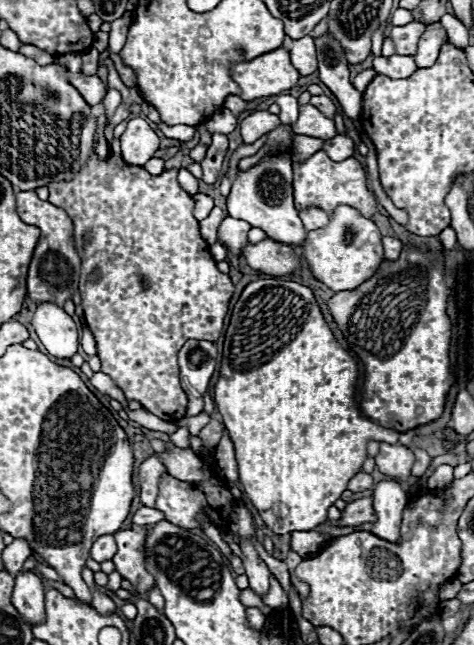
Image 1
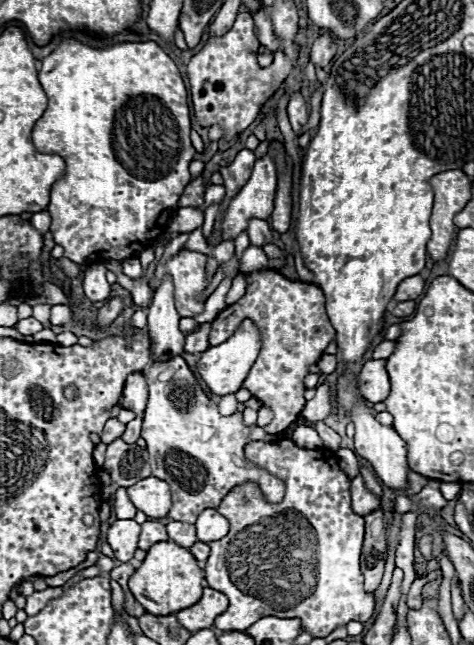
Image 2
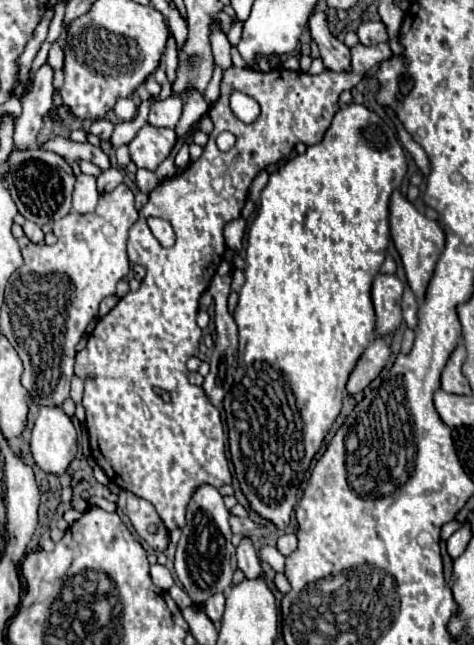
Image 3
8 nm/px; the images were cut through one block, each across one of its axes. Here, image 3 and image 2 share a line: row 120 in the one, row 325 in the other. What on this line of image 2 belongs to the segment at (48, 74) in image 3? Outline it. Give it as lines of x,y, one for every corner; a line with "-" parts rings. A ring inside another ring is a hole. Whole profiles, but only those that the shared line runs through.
24,318
24,320
18,320
18,324
14,326
20,334
24,334
24,336
32,336
32,334
36,334
36,332
40,332
44,326
36,320
36,318

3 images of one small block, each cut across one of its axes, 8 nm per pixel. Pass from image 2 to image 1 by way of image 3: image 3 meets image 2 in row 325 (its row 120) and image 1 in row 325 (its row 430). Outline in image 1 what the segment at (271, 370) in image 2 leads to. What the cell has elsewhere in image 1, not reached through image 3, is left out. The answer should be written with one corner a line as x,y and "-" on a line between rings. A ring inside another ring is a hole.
92,154
86,168
82,168
74,180
48,186
48,200
54,206
64,208
74,222
74,244
82,258
82,308
86,324
96,338
102,372
114,380
126,394
126,400
138,400
144,410
166,422
182,420
188,404
178,378
178,350
186,340
218,340
224,328
228,302
234,294
230,276
216,268
208,250
210,246
200,236
198,220
192,216
194,200
180,188
176,174
178,170
164,170
160,176
150,176
140,166
118,166
118,160
112,154
104,162
-
86,230
92,230
92,238
88,244
82,244
-
92,268
102,272
100,282
88,280

